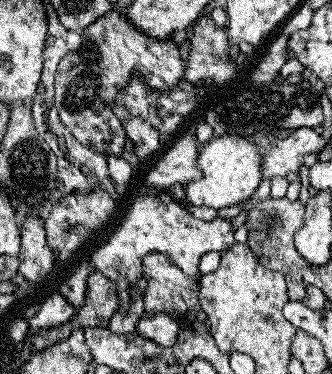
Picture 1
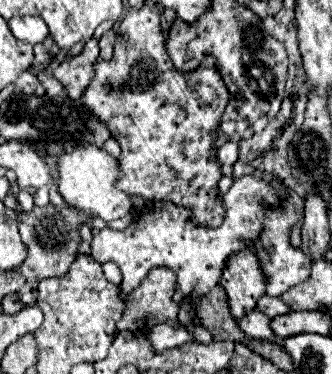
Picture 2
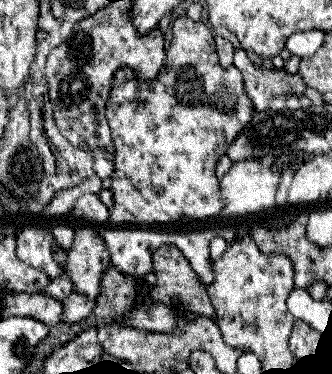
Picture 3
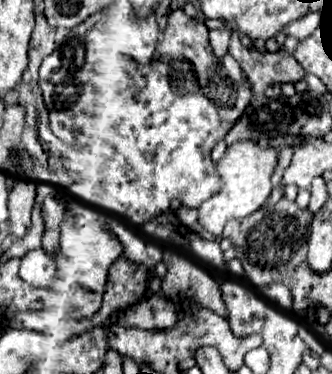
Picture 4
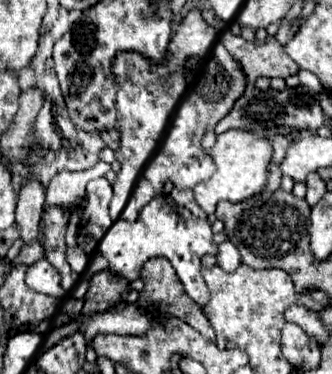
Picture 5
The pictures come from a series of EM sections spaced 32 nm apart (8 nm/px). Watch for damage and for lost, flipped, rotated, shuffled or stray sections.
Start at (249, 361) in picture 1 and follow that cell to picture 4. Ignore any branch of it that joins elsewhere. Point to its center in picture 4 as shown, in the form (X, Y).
(258, 359)

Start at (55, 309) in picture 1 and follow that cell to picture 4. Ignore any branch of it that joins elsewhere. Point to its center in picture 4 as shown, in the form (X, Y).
(87, 305)

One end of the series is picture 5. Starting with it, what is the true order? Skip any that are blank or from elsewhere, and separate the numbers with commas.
5, 4, 3, 2, 1

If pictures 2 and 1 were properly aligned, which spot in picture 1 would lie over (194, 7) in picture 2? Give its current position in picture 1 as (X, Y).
(149, 20)

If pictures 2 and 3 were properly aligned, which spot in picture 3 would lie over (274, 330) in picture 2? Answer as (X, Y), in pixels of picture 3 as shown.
(55, 315)

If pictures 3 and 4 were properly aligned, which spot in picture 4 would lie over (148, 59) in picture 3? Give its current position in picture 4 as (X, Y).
(141, 49)

